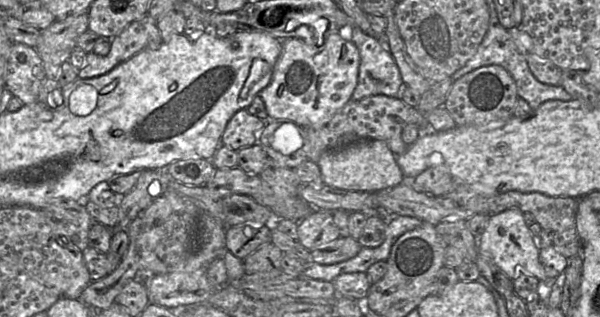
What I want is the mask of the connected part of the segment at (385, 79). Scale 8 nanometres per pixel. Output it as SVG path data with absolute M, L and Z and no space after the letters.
M355 25L352 26L350 41L357 46L360 54L358 82L351 99L360 100L378 94L396 97L396 95L402 91L405 84L390 50L385 49L380 44L379 39L373 36L368 36Z

